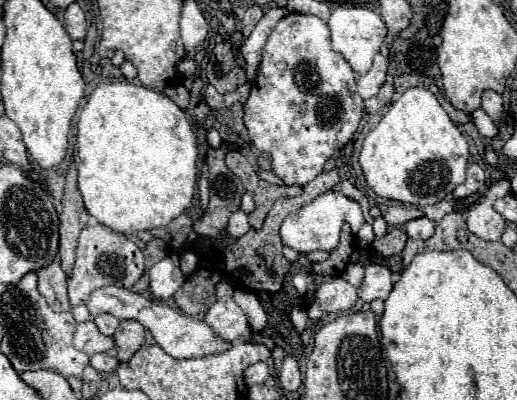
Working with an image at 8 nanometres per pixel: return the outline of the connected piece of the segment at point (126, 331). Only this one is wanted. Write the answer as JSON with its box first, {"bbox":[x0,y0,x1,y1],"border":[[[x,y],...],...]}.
{"bbox":[113,320,145,362],"border":[[[121,320],[117,332],[113,334],[117,344],[117,358],[119,362],[129,360],[145,342],[145,328],[135,320]]]}

